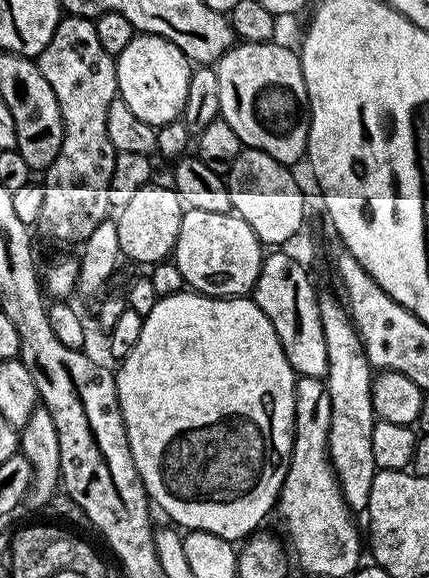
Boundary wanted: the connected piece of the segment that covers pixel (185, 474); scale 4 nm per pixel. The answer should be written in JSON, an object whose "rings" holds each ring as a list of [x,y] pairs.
{"rings":[[[182,290],[170,296],[160,297],[155,302],[155,310],[151,310],[151,314],[145,316],[143,331],[139,333],[139,342],[135,342],[135,350],[131,350],[131,354],[127,354],[124,360],[120,361],[115,375],[117,401],[127,430],[127,442],[131,446],[131,458],[135,462],[137,473],[150,501],[156,507],[158,504],[174,520],[170,521],[181,530],[215,534],[219,538],[234,542],[244,541],[258,531],[264,525],[261,523],[264,522],[265,515],[274,511],[291,458],[295,373],[287,362],[287,354],[275,334],[275,326],[271,326],[267,314],[259,310],[257,303],[243,296],[203,296],[192,290]]]}

